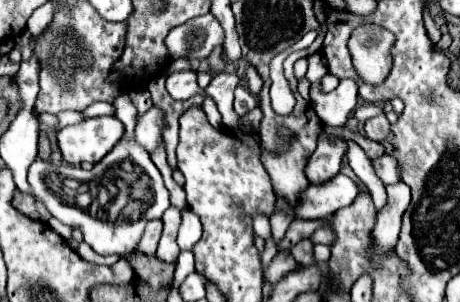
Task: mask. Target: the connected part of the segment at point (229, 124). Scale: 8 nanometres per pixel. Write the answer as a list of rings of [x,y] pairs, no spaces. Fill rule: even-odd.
[[[220,72],[220,74],[214,76],[214,80],[206,88],[206,94],[210,94],[216,100],[218,110],[222,114],[222,124],[226,128],[236,128],[238,126],[238,114],[232,108],[234,90],[236,90],[238,84],[240,84],[240,78],[236,74]]]

